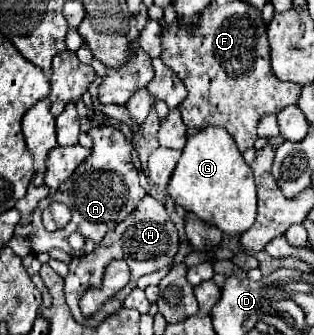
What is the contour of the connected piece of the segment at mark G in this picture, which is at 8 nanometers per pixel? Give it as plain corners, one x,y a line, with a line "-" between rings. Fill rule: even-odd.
205,127
187,139
167,193
187,213
197,215
225,235
241,235
255,223
257,197
253,171
245,163
237,145
233,145
233,137
221,127

